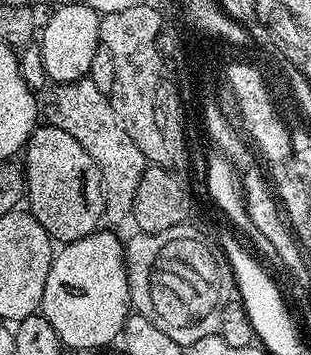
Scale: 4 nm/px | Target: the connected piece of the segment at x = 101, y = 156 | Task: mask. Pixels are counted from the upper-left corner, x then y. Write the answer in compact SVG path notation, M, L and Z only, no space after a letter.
M69 81L57 84L53 89L56 90L48 101L47 124L62 127L66 135L74 135L74 139L78 139L78 143L86 147L86 155L94 159L102 175L104 221L112 225L118 224L119 221L127 222L132 216L135 192L138 191L139 181L146 168L146 160L142 151L138 151L138 143L134 143L130 135L126 135L109 94L98 91L92 81Z

